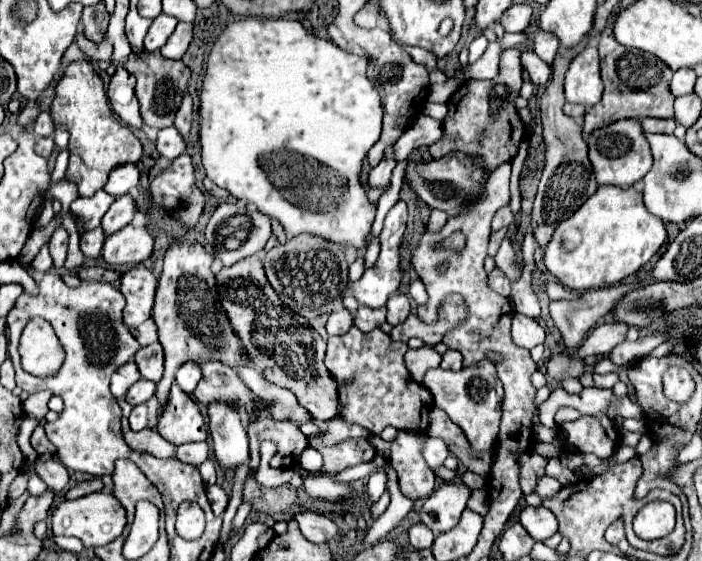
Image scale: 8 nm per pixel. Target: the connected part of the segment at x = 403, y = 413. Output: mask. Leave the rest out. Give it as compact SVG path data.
M352 327L346 335L328 337L326 367L338 381L338 399L342 405L340 417L344 421L356 423L372 435L378 435L380 429L388 426L416 433L428 429L432 395L408 375L408 369L404 367L406 351L406 343L392 341L390 335L380 329L362 333L358 327Z

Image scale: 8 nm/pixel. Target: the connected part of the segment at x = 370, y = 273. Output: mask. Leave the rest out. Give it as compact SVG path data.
M398 201L386 215L384 219L384 229L380 233L380 257L378 261L374 263L374 267L366 269L364 275L354 283L354 295L356 299L366 305L366 307L384 307L388 297L392 293L398 291L398 285L400 285L400 243L402 243L402 235L404 235L404 229L406 229L406 219L408 219L408 209L406 209L406 203L404 201Z

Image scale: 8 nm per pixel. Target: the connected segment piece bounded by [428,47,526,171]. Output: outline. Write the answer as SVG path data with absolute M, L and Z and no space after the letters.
M516 47L504 49L500 55L500 71L492 81L470 79L456 89L452 95L454 109L448 109L448 117L444 119L442 139L428 147L432 159L440 159L450 151L464 151L472 155L480 155L486 161L488 171L494 171L500 163L512 161L518 153L518 145L524 137L524 123L514 107L514 99L518 97L522 85L522 65L520 51Z

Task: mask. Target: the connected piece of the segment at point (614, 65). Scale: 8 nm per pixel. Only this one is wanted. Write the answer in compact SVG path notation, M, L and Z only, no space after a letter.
M606 27L600 35L598 43L600 51L600 65L602 65L602 81L604 81L604 95L600 103L590 107L584 115L582 133L590 135L592 131L606 127L618 119L644 119L644 117L656 117L656 119L672 119L674 117L674 95L670 93L670 79L672 69L656 55L648 55L644 51L636 51L630 47L624 47L612 39L612 27Z

